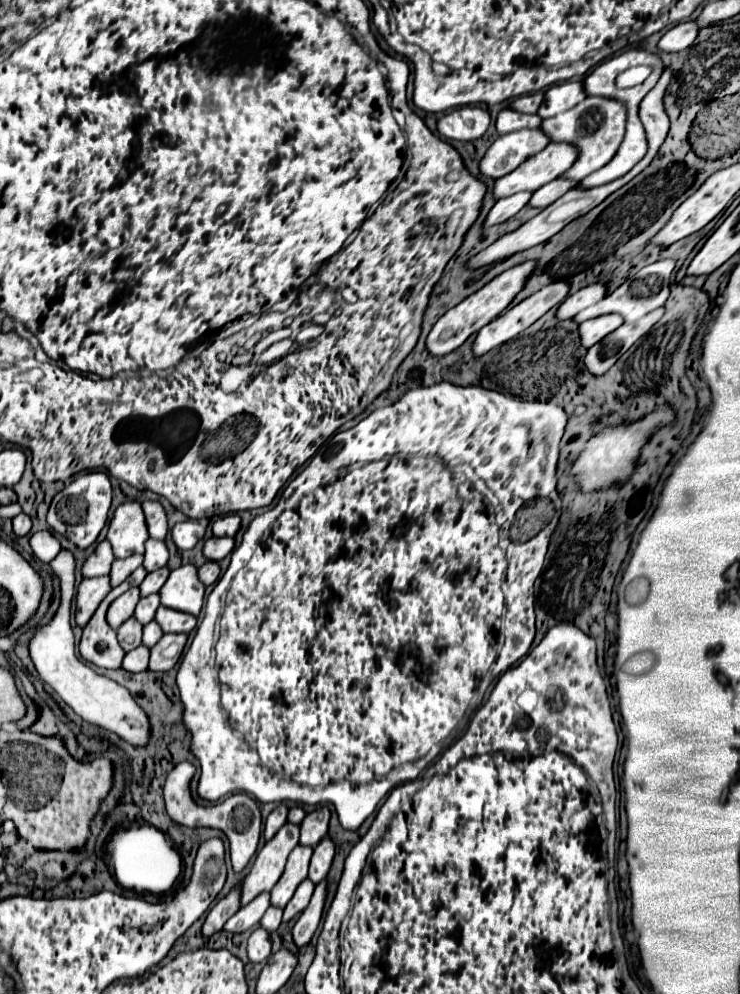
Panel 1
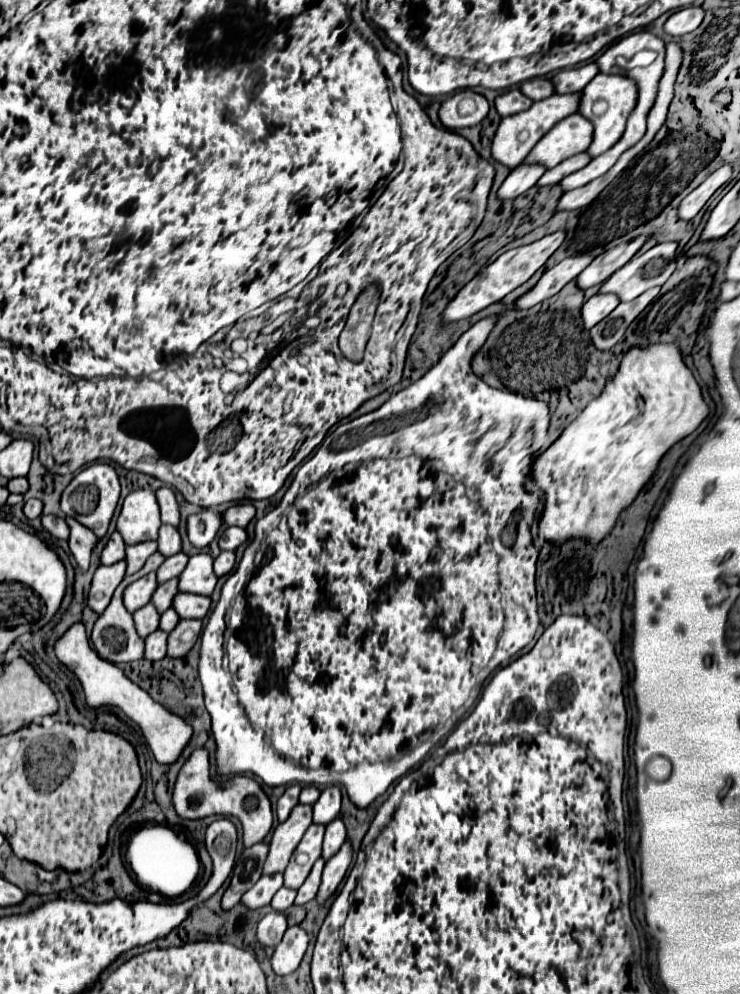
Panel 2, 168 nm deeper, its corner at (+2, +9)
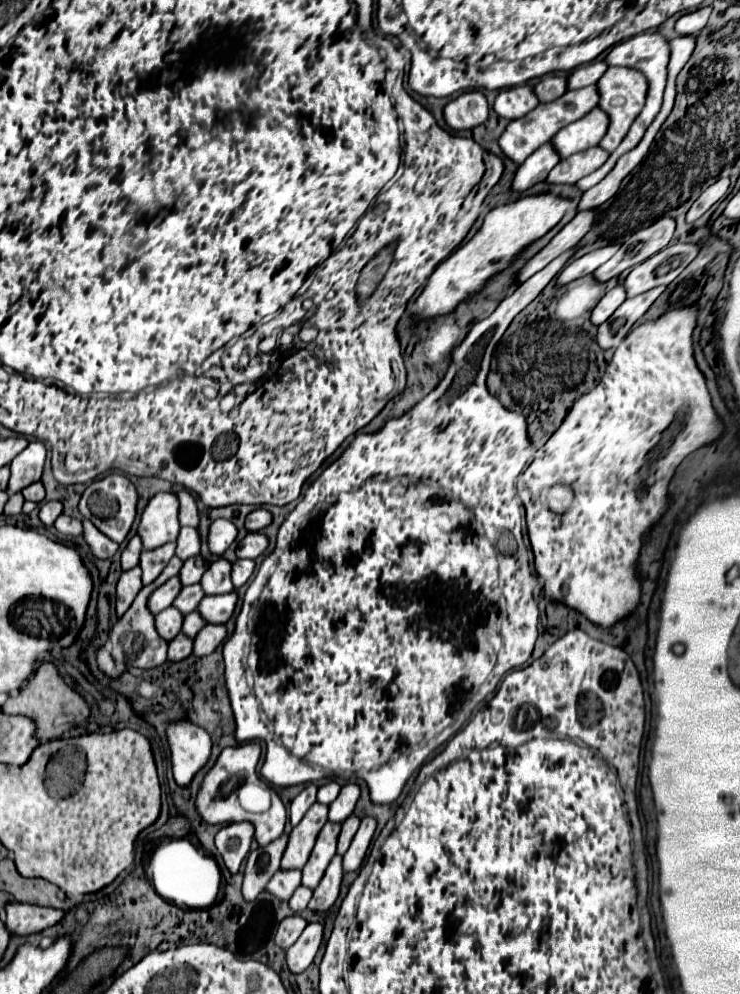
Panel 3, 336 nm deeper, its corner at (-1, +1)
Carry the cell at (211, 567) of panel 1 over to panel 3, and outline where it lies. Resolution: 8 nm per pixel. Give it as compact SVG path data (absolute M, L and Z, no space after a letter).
M237 560L237 562L233 562L233 568L231 568L233 586L235 586L235 588L243 586L243 584L251 578L253 568L255 568L255 562L253 562L253 560Z

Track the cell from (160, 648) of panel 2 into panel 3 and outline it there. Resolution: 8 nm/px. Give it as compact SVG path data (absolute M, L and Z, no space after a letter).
M177 634L173 642L169 642L167 648L167 660L169 662L179 662L183 658L187 658L191 652L191 638L187 638L185 634Z

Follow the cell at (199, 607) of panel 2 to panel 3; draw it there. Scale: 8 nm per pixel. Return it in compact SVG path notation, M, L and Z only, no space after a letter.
M233 592L221 594L221 596L205 596L199 602L197 612L209 624L225 624L233 614L235 604L237 604L237 596Z

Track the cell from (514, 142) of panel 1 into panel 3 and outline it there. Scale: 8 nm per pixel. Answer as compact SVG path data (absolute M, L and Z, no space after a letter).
M589 86L589 88L577 90L577 92L565 92L555 102L539 104L535 110L531 110L523 118L509 122L509 126L505 128L503 136L499 138L499 146L501 146L503 154L509 160L513 160L515 164L523 164L523 160L527 160L539 146L543 146L545 142L549 142L563 126L567 126L567 124L583 118L585 114L589 114L597 106L597 100L599 100L597 86Z

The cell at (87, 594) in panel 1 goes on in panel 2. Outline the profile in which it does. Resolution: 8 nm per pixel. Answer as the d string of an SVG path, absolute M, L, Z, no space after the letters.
M126 560L116 562L112 566L100 566L92 580L92 588L88 594L88 606L94 612L102 614L106 606L110 604L114 590L124 580L124 576L126 576Z

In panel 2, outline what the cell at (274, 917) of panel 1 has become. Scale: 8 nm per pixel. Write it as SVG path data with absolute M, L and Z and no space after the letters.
M280 888L278 892L276 892L276 896L272 898L272 908L274 910L278 910L278 912L284 912L286 908L290 908L292 904L294 904L294 898L296 898L296 892L298 890L292 890L292 888Z

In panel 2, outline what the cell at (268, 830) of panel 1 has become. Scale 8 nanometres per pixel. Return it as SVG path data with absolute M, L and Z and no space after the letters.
M294 784L294 786L288 786L288 788L286 788L286 792L280 796L280 800L278 800L278 806L276 806L278 822L284 822L284 820L290 816L290 812L292 812L294 804L298 804L300 790L302 790L302 786Z

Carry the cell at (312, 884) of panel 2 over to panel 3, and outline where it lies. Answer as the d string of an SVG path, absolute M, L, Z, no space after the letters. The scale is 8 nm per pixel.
M335 856L331 864L325 870L325 876L321 878L319 886L313 890L313 898L309 902L309 908L315 912L325 912L329 910L337 896L339 896L339 886L341 886L343 870L341 870L341 856Z

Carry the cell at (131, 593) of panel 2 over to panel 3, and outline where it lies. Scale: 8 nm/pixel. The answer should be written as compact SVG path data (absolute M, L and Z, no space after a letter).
M175 576L175 578L169 578L163 586L159 586L155 592L151 592L151 596L149 596L149 600L147 600L147 608L149 608L153 614L157 614L157 612L169 608L171 602L175 600L175 596L179 594L179 590L181 590L179 578L177 578L177 576Z

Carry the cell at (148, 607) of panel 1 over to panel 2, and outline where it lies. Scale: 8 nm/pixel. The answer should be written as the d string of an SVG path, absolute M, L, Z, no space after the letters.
M168 580L160 584L152 596L152 602L158 608L158 612L166 612L172 606L172 600L176 594L178 594L178 580Z

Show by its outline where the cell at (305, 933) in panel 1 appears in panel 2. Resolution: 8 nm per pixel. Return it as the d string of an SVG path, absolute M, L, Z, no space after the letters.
M346 840L342 844L342 848L338 850L338 854L334 854L326 866L324 866L324 874L322 874L322 884L320 884L320 892L316 896L316 900L322 904L330 894L334 894L336 886L342 882L346 870L350 868L352 862L352 842Z

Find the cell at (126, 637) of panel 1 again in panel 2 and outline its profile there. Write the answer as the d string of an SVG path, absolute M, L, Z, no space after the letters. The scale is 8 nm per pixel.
M150 602L150 604L146 604L144 608L140 608L140 610L134 612L134 622L136 622L138 634L146 638L146 636L152 634L154 630L158 630L158 624L160 624L160 612L158 612L156 606Z

